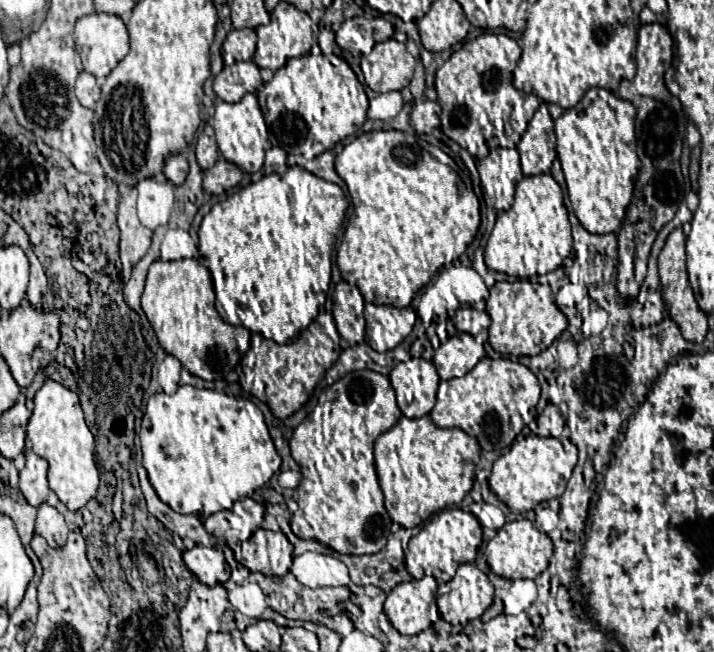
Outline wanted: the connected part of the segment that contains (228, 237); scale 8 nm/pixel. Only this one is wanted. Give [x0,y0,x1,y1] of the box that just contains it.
[199,166,349,344]

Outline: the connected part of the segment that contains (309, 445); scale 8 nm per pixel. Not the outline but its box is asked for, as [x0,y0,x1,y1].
[291,370,401,554]

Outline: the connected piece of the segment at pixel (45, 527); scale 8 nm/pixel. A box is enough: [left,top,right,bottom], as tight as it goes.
[35,504,69,546]

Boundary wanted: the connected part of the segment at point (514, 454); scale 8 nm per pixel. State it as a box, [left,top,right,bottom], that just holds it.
[489,434,577,512]

